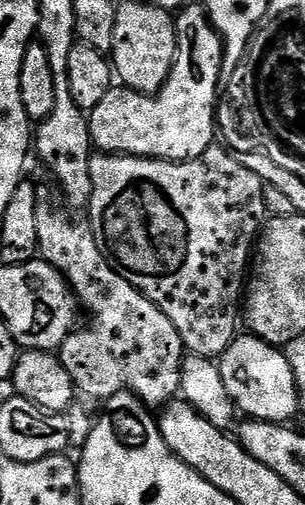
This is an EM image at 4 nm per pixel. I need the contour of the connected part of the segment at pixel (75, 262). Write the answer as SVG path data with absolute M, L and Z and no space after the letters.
M45 199L38 203L39 256L64 276L77 295L80 307L84 311L86 308L93 315L93 321L90 322L89 328L81 326L70 332L69 337L60 346L59 359L63 362L67 374L71 374L73 387L80 395L82 392L93 400L104 402L115 394L132 390L141 399L142 404L153 410L160 409L181 390L181 361L187 353L179 330L175 330L171 318L167 318L167 314L163 314L163 310L155 306L155 302L151 302L140 290L131 286L131 282L127 282L123 274L119 274L110 266L105 255L99 250L88 219L76 220L72 216L74 213L68 207L65 208L53 208L52 202Z

